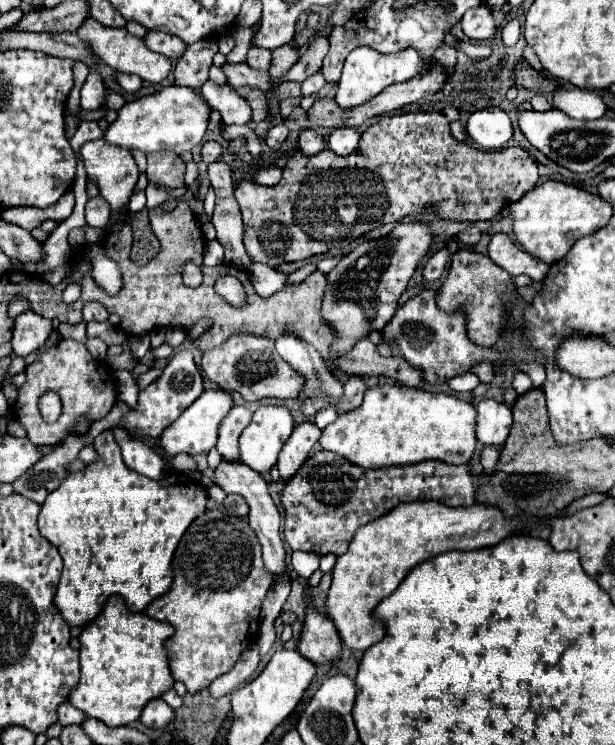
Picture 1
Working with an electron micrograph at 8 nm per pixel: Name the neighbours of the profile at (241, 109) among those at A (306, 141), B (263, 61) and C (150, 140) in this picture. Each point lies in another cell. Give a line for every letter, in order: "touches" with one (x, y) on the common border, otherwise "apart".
A: apart
B: apart
C: touches (204, 99)

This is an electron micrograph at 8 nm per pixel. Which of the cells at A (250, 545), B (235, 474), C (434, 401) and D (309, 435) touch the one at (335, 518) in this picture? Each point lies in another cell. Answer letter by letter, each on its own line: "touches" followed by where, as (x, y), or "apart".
A: apart
B: touches (282, 534)
C: touches (390, 465)
D: touches (296, 472)

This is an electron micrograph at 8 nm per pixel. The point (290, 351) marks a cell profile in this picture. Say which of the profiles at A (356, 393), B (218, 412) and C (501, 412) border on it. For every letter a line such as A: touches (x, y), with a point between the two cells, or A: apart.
A: touches (341, 399)
B: apart
C: apart

